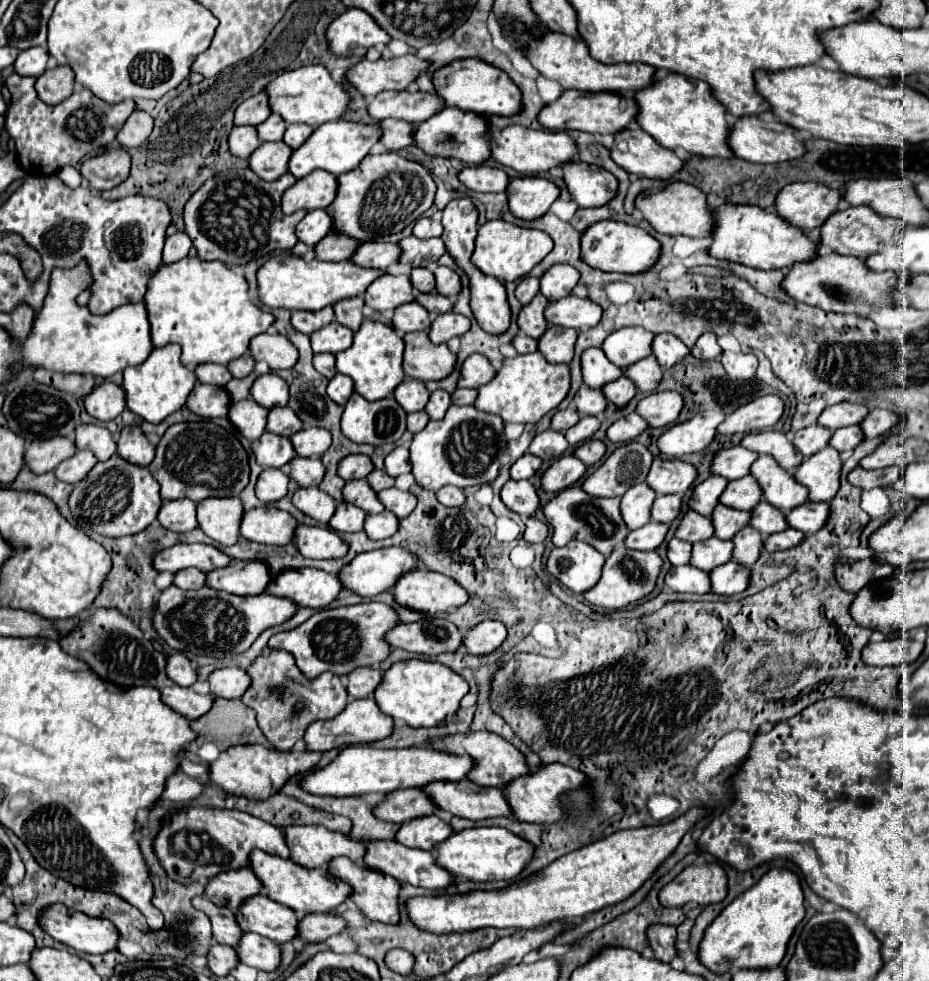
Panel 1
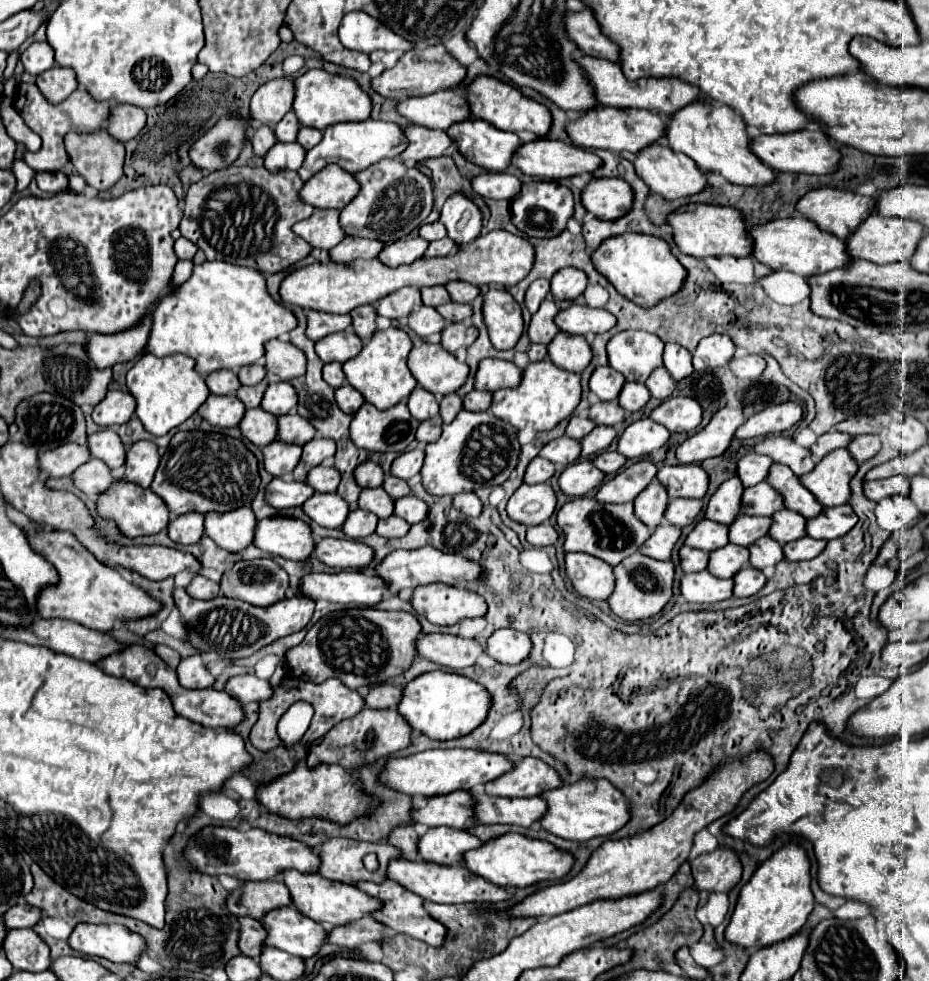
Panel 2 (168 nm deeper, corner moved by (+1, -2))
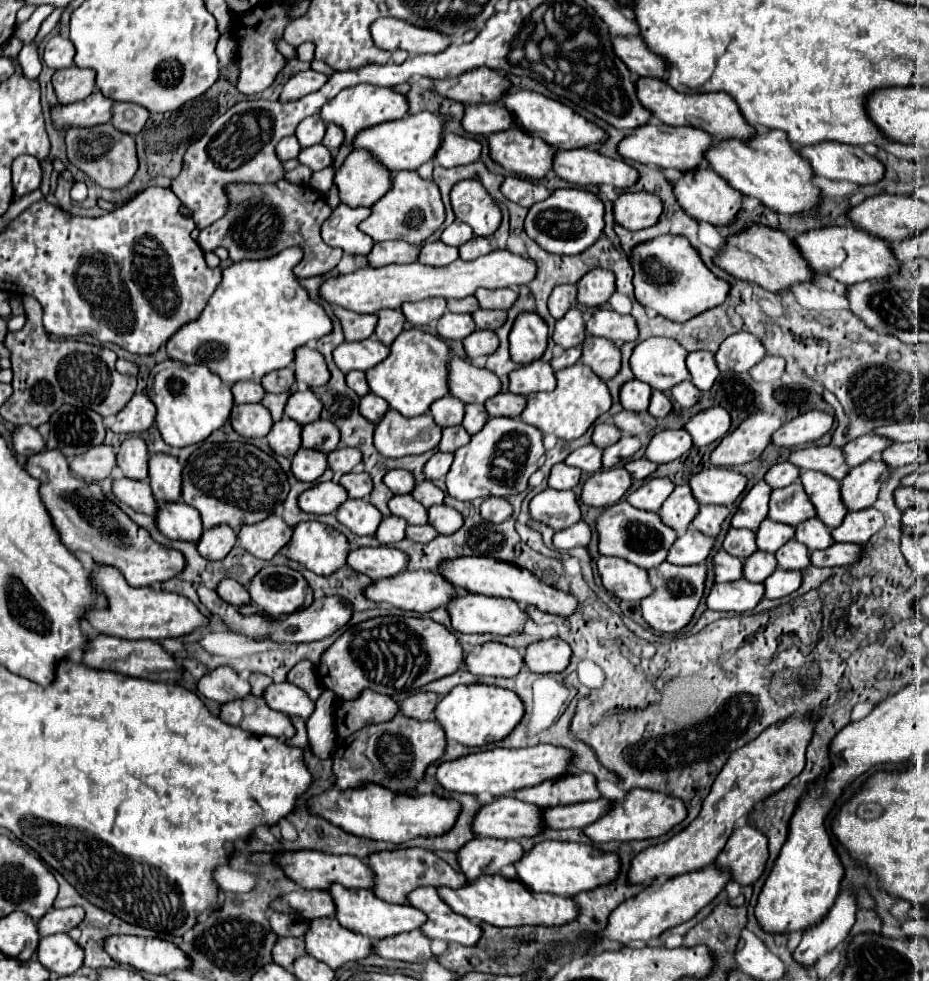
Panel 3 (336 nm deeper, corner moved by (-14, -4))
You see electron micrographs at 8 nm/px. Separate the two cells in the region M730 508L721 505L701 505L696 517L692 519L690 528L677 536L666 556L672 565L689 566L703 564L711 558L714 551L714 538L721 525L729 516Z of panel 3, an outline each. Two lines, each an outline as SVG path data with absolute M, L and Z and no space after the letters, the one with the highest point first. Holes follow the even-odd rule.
M701 505L696 517L692 519L690 527L704 535L716 538L724 519L729 516L730 510L729 507L721 505Z
M690 527L683 535L677 536L665 560L679 566L703 564L711 558L711 553L714 552L713 545L713 537Z

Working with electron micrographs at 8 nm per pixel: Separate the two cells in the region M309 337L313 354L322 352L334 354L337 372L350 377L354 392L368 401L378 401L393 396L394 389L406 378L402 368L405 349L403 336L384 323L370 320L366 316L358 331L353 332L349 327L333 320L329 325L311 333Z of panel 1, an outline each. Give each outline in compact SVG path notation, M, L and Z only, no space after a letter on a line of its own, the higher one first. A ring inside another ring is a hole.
M366 316L358 331L354 332L350 348L335 355L335 367L338 373L352 379L355 393L368 401L378 401L393 396L394 389L405 380L402 368L404 349L403 336L397 334L393 327Z
M335 320L309 335L313 354L328 352L334 355L350 348L353 336L352 329Z

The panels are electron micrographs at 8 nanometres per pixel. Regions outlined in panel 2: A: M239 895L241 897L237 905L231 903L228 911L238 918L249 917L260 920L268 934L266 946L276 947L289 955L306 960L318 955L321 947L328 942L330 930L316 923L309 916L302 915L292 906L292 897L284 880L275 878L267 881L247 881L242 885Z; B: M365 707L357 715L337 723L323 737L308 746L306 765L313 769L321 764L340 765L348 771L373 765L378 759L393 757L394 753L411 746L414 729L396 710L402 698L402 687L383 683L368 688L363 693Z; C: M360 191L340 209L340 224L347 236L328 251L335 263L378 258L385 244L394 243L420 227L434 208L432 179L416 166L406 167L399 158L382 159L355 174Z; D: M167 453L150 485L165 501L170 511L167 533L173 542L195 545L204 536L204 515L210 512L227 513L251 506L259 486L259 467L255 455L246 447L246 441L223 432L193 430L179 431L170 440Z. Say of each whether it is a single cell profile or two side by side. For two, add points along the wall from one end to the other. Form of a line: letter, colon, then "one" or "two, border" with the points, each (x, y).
A: two, border (291, 906), (274, 908), (259, 919)
B: two, border (365, 706), (369, 708), (395, 708)
C: two, border (347, 235), (372, 238), (380, 240), (384, 244)
D: two, border (203, 516), (199, 512), (192, 511), (171, 517)

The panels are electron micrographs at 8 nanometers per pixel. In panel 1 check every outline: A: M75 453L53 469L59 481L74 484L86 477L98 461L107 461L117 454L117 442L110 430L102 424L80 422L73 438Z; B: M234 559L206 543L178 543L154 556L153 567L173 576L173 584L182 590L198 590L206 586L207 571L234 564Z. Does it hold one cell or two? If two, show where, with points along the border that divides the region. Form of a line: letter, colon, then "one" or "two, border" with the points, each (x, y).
A: two, border (75, 450), (86, 449), (99, 460)
B: two, border (206, 571), (195, 567), (187, 567), (178, 570), (174, 574)

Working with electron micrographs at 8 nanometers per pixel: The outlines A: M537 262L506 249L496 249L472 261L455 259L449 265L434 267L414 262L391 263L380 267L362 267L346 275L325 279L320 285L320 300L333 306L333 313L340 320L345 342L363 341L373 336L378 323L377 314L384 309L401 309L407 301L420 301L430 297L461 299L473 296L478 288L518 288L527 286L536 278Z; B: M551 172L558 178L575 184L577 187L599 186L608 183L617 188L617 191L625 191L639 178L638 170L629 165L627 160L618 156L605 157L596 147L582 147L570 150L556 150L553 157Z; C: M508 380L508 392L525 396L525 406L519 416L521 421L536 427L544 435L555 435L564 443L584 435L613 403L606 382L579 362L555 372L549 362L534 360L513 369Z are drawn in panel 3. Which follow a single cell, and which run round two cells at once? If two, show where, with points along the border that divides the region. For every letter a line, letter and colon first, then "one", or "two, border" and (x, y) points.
A: two, border (333, 306), (339, 305), (360, 313), (376, 314)
B: one
C: two, border (554, 371), (553, 374), (556, 382), (551, 390), (531, 392), (525, 396)

